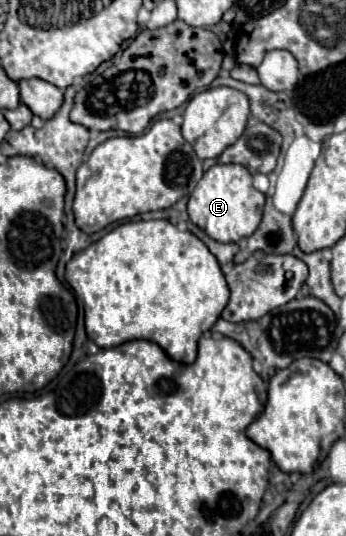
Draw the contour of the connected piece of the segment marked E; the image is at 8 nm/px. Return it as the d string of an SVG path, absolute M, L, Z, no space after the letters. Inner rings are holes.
M217 163L197 183L195 191L189 197L187 213L189 219L199 229L203 229L211 239L219 243L237 243L243 237L249 237L257 229L257 225L261 223L263 205L265 205L265 195L253 187L249 169L245 169L243 165Z

